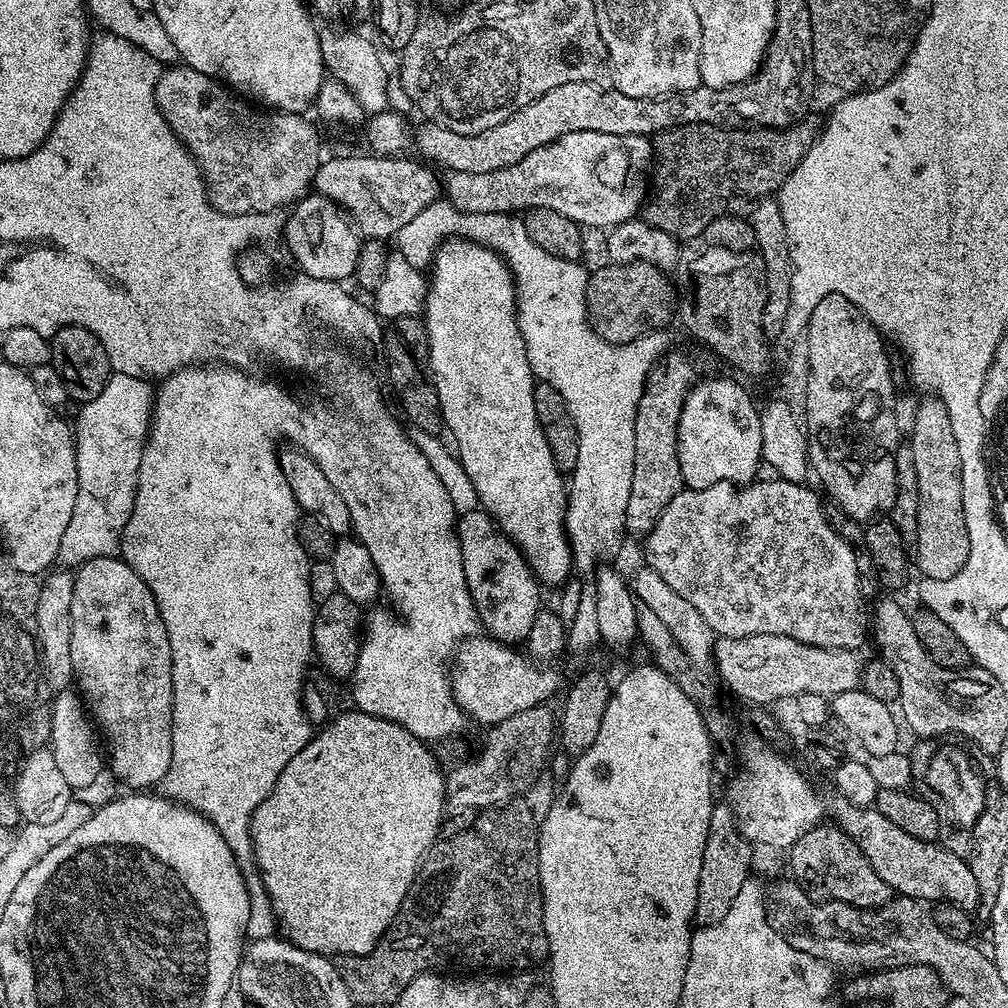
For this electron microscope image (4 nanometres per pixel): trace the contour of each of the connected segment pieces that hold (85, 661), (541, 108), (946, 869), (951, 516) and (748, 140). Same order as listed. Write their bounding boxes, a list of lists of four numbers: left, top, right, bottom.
[[69,556,172,789],[414,82,673,174],[830,794,980,913],[910,398,968,580],[647,122,818,242]]

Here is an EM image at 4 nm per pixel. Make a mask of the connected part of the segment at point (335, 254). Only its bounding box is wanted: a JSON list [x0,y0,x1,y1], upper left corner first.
[282,194,361,282]

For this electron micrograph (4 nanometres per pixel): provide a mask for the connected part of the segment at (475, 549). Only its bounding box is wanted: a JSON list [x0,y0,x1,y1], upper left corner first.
[456,510,542,646]

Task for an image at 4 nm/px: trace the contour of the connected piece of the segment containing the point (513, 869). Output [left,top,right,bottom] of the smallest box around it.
[338,802,548,1005]

